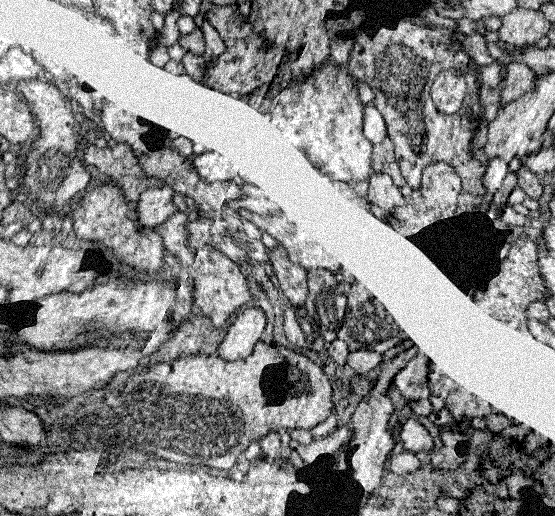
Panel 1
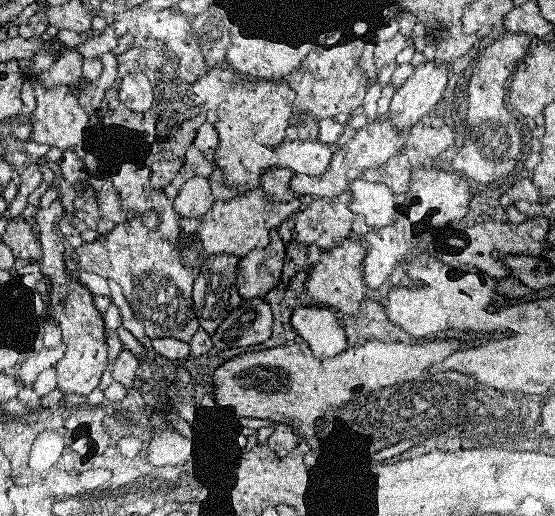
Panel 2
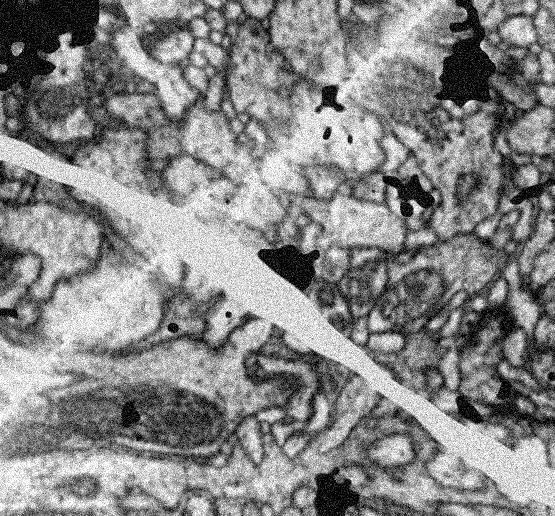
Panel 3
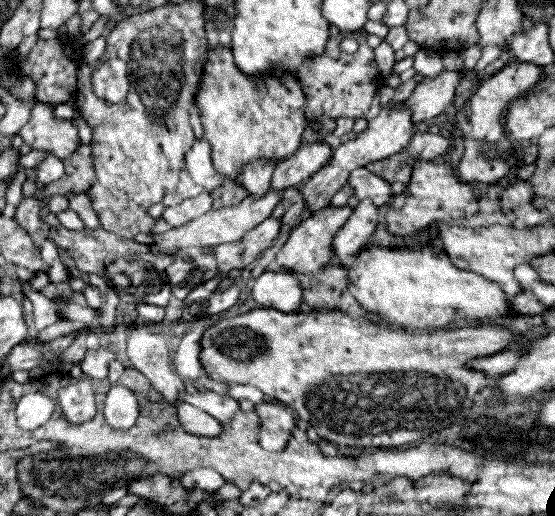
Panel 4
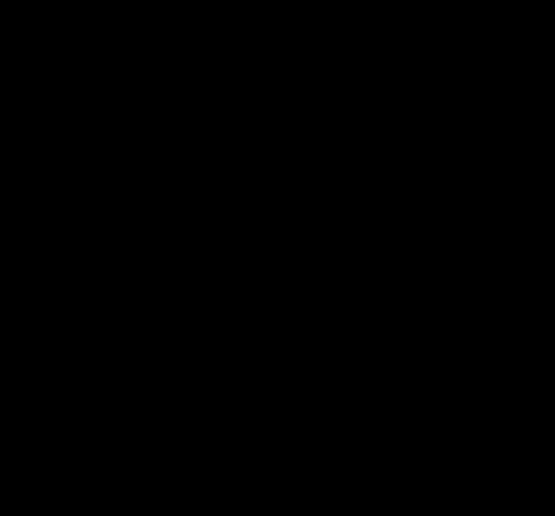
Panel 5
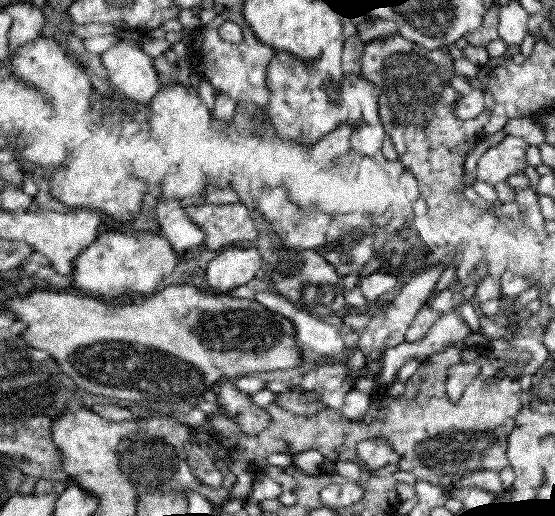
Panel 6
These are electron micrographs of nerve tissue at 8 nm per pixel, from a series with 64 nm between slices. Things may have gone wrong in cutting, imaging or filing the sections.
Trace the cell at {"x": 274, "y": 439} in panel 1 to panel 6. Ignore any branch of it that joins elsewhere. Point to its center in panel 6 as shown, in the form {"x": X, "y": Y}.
{"x": 242, "y": 409}

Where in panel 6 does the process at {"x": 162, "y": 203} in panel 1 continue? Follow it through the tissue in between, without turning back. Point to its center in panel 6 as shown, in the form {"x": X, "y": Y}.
{"x": 187, "y": 182}

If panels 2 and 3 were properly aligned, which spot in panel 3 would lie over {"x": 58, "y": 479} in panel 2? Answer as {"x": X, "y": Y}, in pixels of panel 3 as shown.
{"x": 500, "y": 514}

